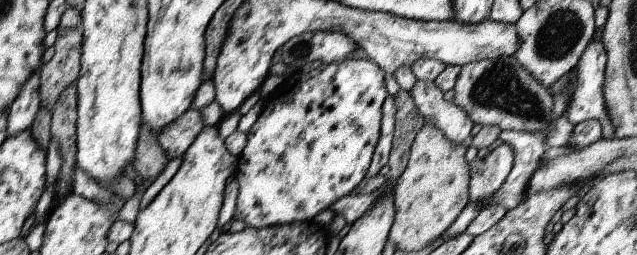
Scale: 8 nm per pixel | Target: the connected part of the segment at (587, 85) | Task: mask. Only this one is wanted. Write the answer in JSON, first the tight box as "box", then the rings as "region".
{"box":[566,36,616,140],"region":[[[598,36],[591,40],[586,46],[586,49],[583,51],[583,54],[577,63],[576,89],[573,93],[573,99],[570,101],[568,111],[566,111],[566,115],[570,118],[570,121],[573,124],[579,124],[580,122],[592,119],[600,121],[602,138],[612,140],[616,138],[616,129],[614,129],[613,123],[607,115],[605,99],[603,96],[606,64],[607,53],[601,37]]]}

